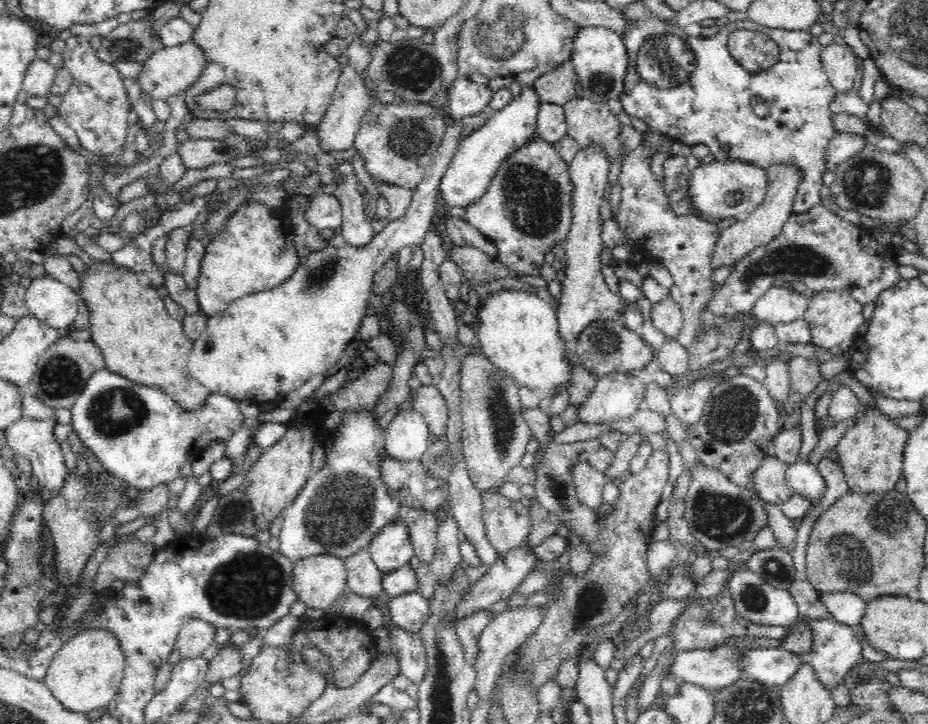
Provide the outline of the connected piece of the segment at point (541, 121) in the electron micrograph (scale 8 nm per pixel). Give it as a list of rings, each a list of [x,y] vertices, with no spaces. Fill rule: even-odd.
[[[543,103],[538,118],[538,134],[546,144],[554,145],[567,136],[564,105]]]

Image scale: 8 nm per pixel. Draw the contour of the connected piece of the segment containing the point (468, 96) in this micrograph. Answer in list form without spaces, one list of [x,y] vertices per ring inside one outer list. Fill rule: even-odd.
[[[461,78],[450,90],[450,118],[460,120],[464,116],[480,116],[486,108],[490,108],[494,93],[488,85]]]

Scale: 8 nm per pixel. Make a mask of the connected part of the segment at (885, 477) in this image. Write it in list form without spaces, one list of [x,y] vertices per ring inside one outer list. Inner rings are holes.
[[[866,407],[861,415],[864,418],[849,428],[834,447],[844,476],[843,484],[861,494],[892,491],[903,477],[906,444],[911,434],[895,425],[878,409]]]

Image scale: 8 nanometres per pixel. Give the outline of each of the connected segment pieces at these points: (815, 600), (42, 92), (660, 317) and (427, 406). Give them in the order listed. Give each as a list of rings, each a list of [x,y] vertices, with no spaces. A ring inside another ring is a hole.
[[[808,579],[794,580],[788,591],[798,604],[800,614],[804,619],[812,621],[814,619],[833,618],[832,613],[820,602],[820,594]]]
[[[36,55],[26,67],[21,90],[30,96],[45,97],[54,82],[56,69],[50,62]]]
[[[670,293],[660,302],[653,303],[651,308],[653,326],[666,337],[675,338],[684,332],[686,317],[682,312],[680,303],[673,300]]]
[[[436,383],[430,386],[422,386],[418,391],[418,397],[414,402],[414,409],[422,412],[431,430],[438,438],[444,438],[451,421],[451,410],[448,409],[447,400],[437,388]]]

